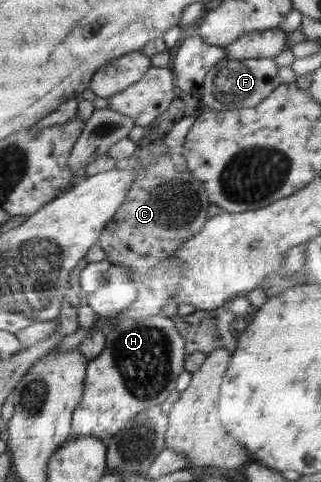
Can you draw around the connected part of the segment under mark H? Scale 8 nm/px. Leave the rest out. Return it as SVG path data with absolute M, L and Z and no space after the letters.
M157 314L141 320L127 319L116 327L106 335L103 352L92 361L88 361L83 394L72 414L71 432L75 437L103 438L117 434L140 412L160 406L175 390L177 377L184 371L186 342L179 336L171 317Z

